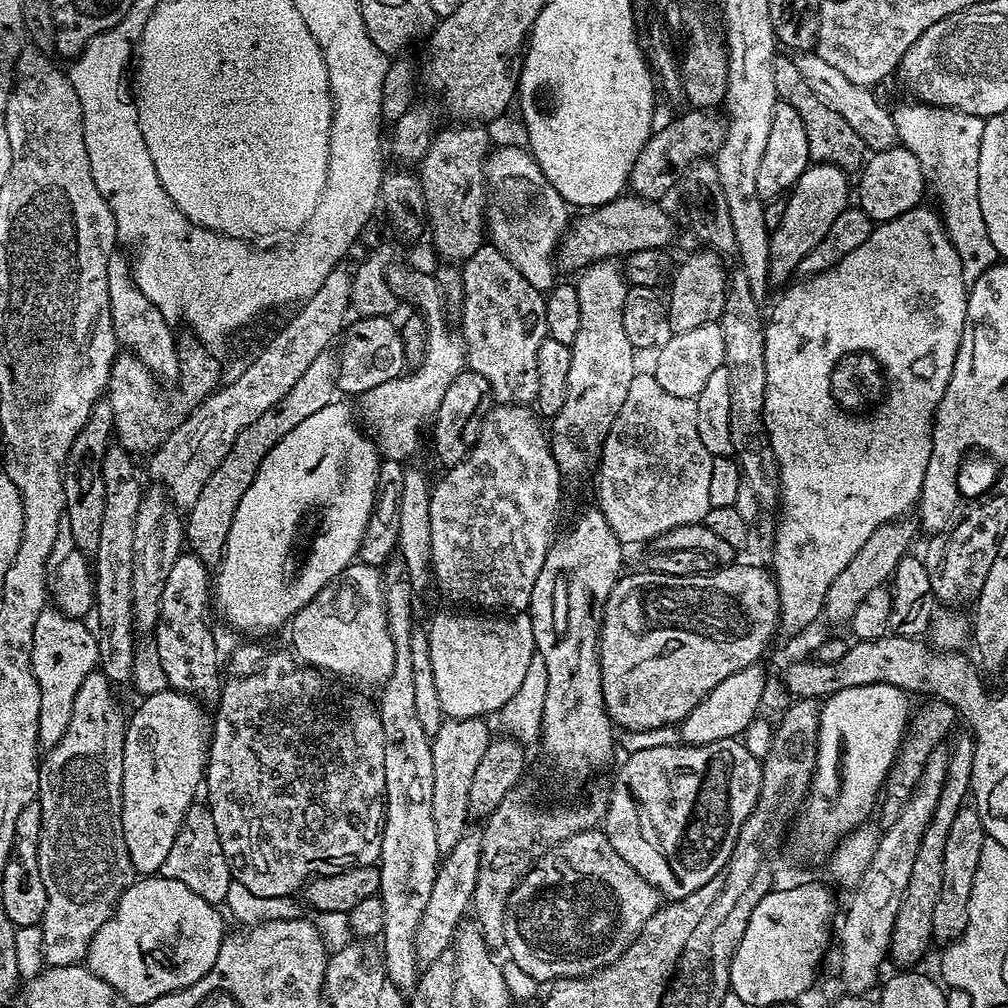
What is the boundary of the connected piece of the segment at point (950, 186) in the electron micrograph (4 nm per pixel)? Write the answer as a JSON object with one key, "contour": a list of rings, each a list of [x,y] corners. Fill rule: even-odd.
{"contour":[[[919,102],[904,104],[895,109],[892,121],[896,127],[896,139],[918,162],[924,171],[924,179],[930,185],[930,192],[936,195],[938,211],[943,219],[944,228],[948,231],[950,242],[962,262],[963,284],[969,288],[981,277],[990,266],[998,263],[994,242],[986,234],[986,222],[982,218],[982,206],[978,206],[978,150],[982,150],[982,130],[985,117],[945,110],[939,106],[929,106]]]}

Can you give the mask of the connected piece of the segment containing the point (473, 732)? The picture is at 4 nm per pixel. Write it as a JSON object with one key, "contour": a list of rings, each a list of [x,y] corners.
{"contour":[[[475,716],[465,720],[445,719],[436,736],[431,737],[432,757],[434,758],[434,834],[438,838],[441,854],[454,850],[470,824],[470,786],[474,773],[490,739],[487,719]]]}

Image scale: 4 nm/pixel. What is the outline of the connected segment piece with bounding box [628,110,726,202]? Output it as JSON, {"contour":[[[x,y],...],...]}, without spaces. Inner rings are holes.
{"contour":[[[688,110],[685,116],[678,117],[673,124],[668,124],[665,128],[657,127],[646,146],[642,146],[642,154],[638,154],[630,170],[628,188],[642,200],[663,201],[663,196],[675,184],[677,187],[682,166],[693,163],[705,154],[715,154],[722,146],[726,124],[716,115],[712,110]]]}

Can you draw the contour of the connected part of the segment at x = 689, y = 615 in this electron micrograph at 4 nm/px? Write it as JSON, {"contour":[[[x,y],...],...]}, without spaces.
{"contour":[[[733,562],[727,566],[720,566],[707,576],[687,576],[686,578],[674,578],[670,574],[661,572],[632,572],[629,576],[621,575],[617,579],[614,590],[610,590],[610,598],[606,598],[604,607],[604,617],[600,623],[600,669],[602,670],[602,698],[606,702],[608,717],[612,719],[613,725],[617,729],[628,729],[630,731],[648,731],[651,728],[667,729],[668,724],[679,725],[680,721],[685,720],[730,674],[742,670],[746,666],[757,663],[764,652],[764,647],[772,640],[772,635],[777,635],[780,622],[780,599],[773,573],[767,567],[759,568],[756,565],[748,565],[745,562]]]}

